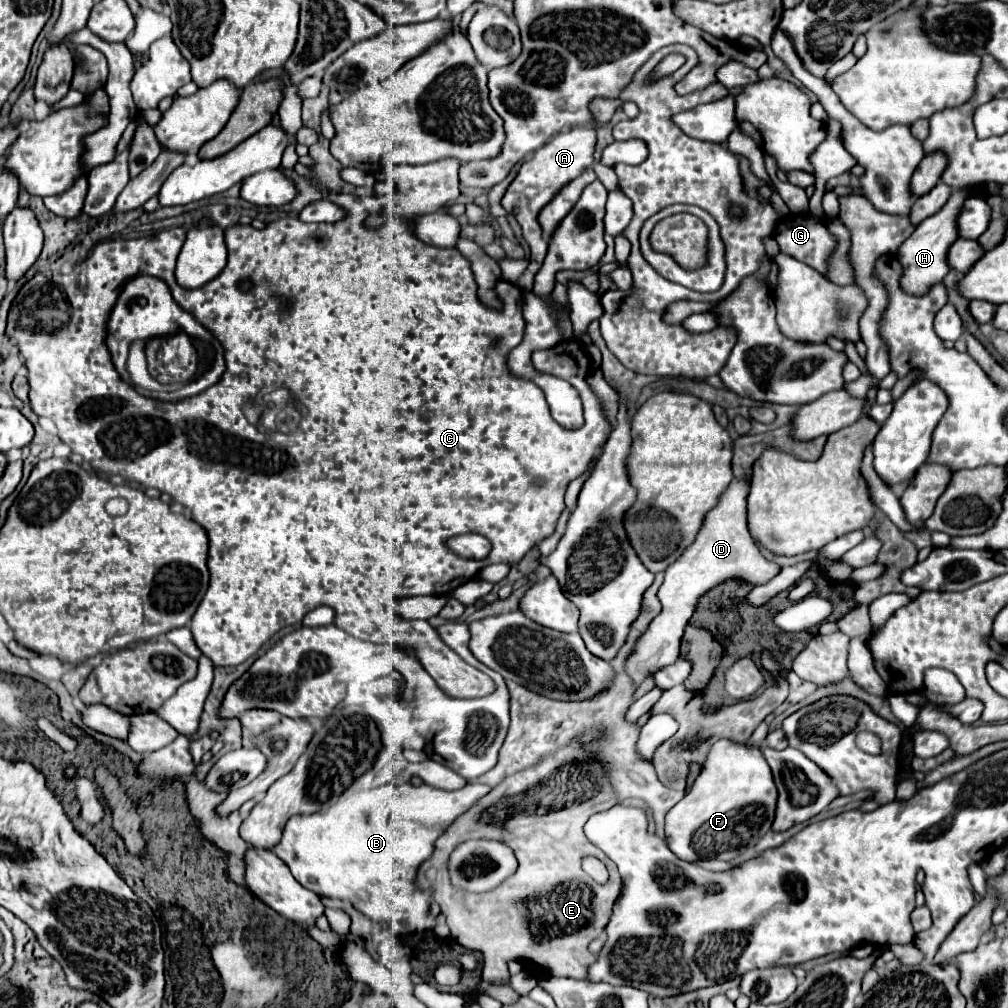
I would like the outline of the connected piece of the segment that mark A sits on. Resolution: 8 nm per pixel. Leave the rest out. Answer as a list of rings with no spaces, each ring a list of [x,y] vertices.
[[[588,123],[584,127],[576,127],[576,129],[570,129],[568,133],[556,135],[548,145],[538,149],[532,159],[522,163],[516,179],[510,183],[510,187],[506,189],[506,195],[502,197],[502,207],[506,209],[506,213],[516,217],[516,221],[520,223],[520,227],[524,231],[524,239],[530,245],[531,255],[528,269],[517,281],[517,285],[524,289],[524,292],[532,290],[536,269],[542,267],[544,257],[546,257],[546,247],[548,247],[548,243],[542,239],[542,231],[538,225],[540,209],[564,185],[568,185],[572,179],[576,179],[588,167],[594,167],[594,171],[598,173],[598,179],[606,185],[608,191],[612,191],[612,187],[618,187],[618,179],[616,179],[614,169],[606,169],[594,161],[594,147],[596,147],[596,123]]]

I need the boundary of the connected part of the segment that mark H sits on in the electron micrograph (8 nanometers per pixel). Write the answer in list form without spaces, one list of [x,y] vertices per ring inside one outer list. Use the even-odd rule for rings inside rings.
[[[978,183],[978,185],[972,185],[972,187],[962,187],[962,189],[958,189],[958,191],[954,191],[950,195],[948,203],[936,215],[930,215],[928,219],[924,219],[922,223],[916,225],[914,233],[898,249],[900,263],[904,265],[904,275],[902,275],[900,283],[902,283],[902,287],[904,287],[906,293],[922,295],[922,293],[928,291],[928,287],[932,283],[938,283],[938,281],[944,279],[944,275],[948,273],[946,253],[952,247],[952,243],[960,237],[958,235],[958,215],[962,211],[964,199],[968,199],[968,197],[990,197],[990,195],[998,195],[1000,193],[1000,187],[1002,185],[998,185],[998,183]]]

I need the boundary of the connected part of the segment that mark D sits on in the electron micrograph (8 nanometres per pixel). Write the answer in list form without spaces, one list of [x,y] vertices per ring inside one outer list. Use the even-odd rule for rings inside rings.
[[[734,479],[730,487],[720,497],[718,505],[706,515],[704,527],[698,533],[696,541],[684,551],[684,555],[666,569],[664,583],[658,591],[662,603],[662,613],[650,623],[648,631],[638,639],[634,653],[628,657],[626,669],[636,683],[642,683],[644,677],[656,673],[658,669],[674,663],[680,657],[680,639],[682,633],[696,609],[698,597],[708,589],[730,577],[744,577],[754,585],[762,585],[778,575],[780,567],[764,559],[750,535],[746,519],[746,497],[750,483]]]

